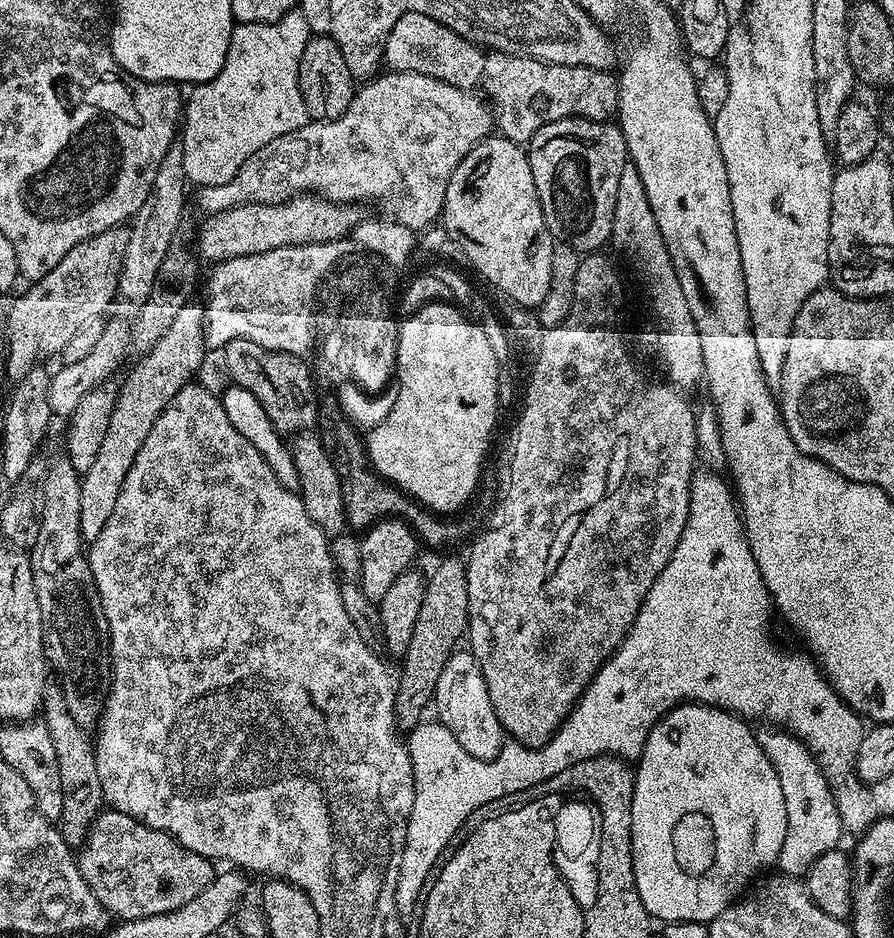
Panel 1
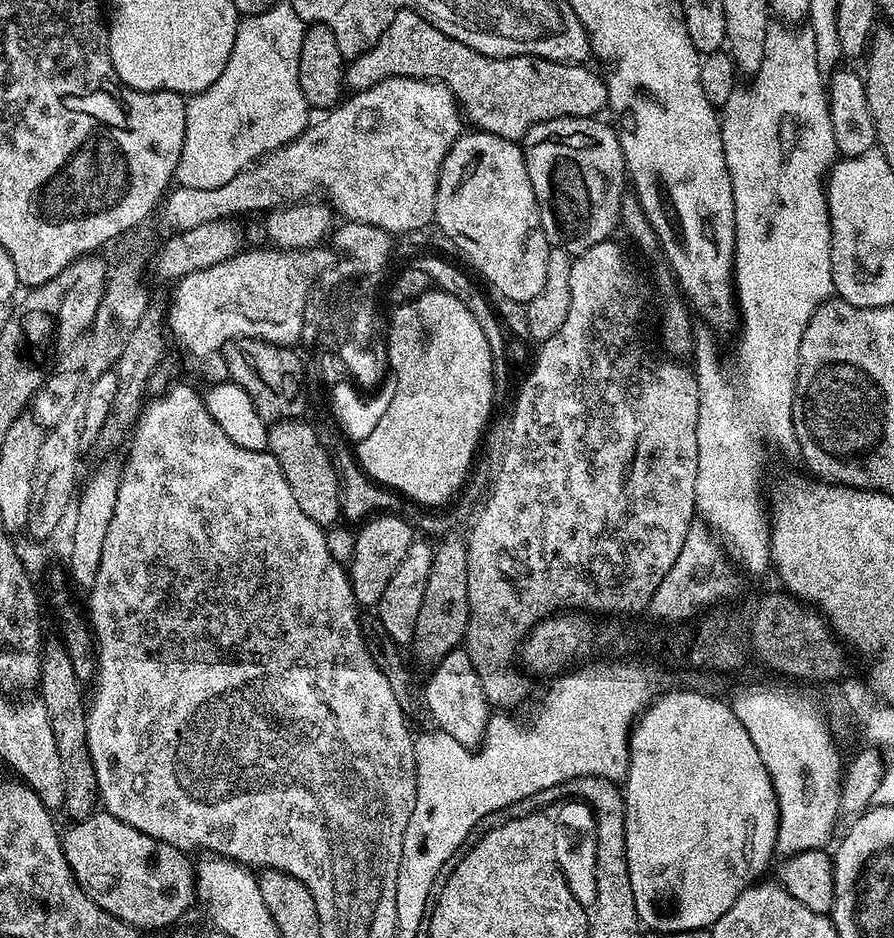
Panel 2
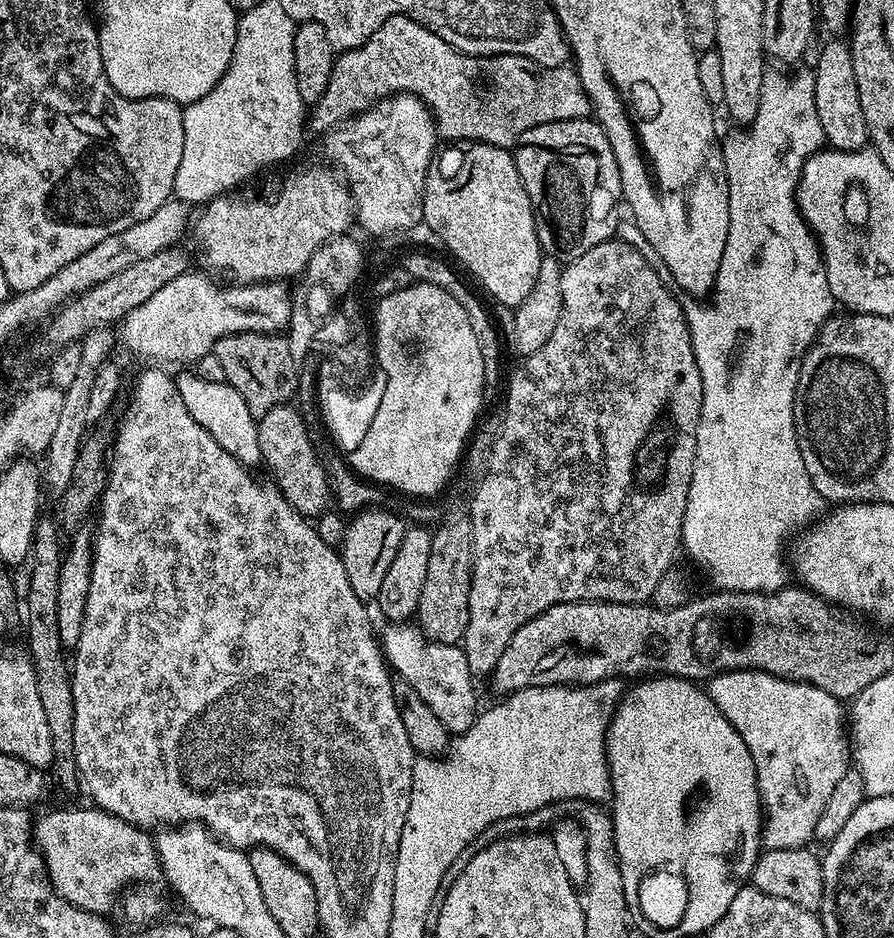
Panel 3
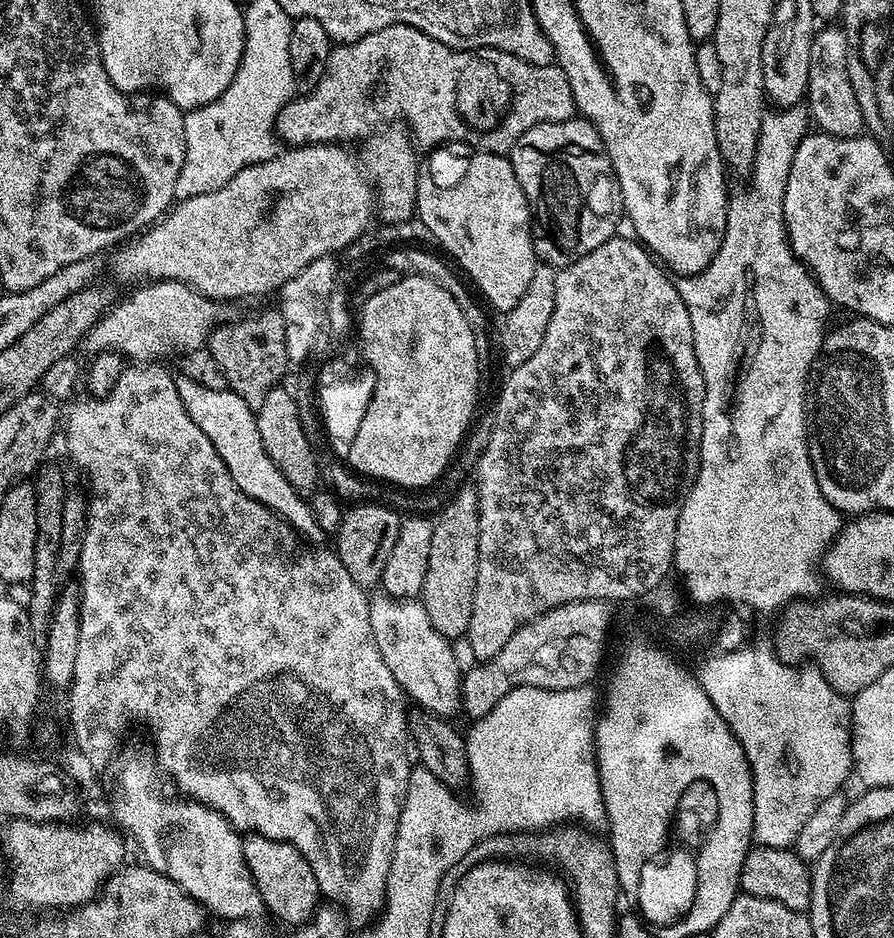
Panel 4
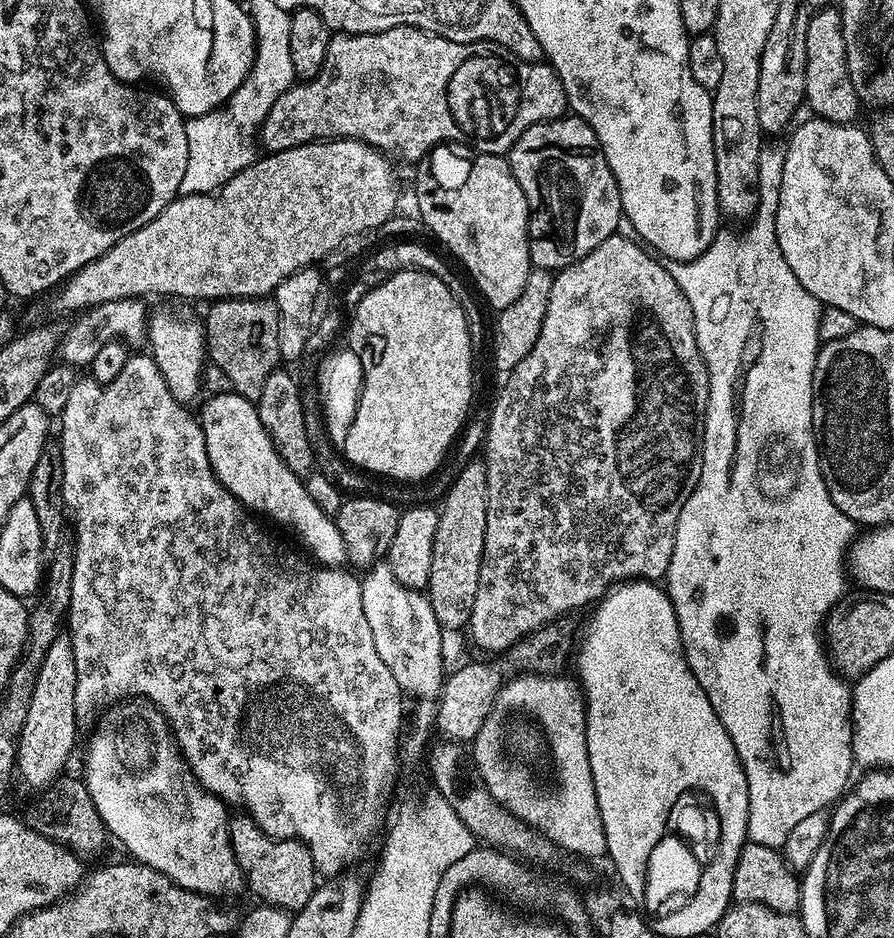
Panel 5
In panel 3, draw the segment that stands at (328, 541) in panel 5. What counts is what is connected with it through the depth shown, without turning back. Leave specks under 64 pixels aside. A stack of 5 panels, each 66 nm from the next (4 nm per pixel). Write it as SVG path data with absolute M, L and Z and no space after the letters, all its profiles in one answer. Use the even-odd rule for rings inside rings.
M184 370L181 376L175 377L178 386L178 394L182 394L182 402L186 402L186 410L190 410L190 418L198 422L226 450L245 466L259 465L261 463L260 451L258 450L258 420L250 414L246 402L242 402L242 394L234 390L225 381L210 382L198 376L195 371Z

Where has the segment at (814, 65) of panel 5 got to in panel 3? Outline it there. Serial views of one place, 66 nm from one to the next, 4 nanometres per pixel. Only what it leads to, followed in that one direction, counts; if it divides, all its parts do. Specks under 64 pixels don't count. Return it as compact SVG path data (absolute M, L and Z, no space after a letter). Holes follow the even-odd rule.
M843 39L829 41L814 67L814 106L818 110L818 122L822 122L827 147L838 152L856 152L868 144L868 131L866 114L862 114L862 102L858 102L858 86L854 82L852 49Z

